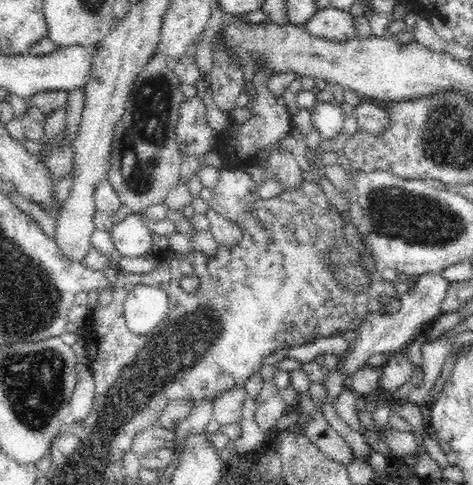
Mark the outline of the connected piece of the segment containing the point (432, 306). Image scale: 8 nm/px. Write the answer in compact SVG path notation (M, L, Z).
M426 273L419 276L415 286L407 293L400 296L401 307L395 313L370 313L364 315L357 335L352 340L352 346L348 353L342 357L339 368L327 375L327 380L322 383L326 387L328 399L334 404L342 390L346 390L346 380L350 380L356 370L369 365L373 355L392 355L398 351L404 351L415 339L424 323L436 319L443 313L441 304L447 295L448 282L440 273Z

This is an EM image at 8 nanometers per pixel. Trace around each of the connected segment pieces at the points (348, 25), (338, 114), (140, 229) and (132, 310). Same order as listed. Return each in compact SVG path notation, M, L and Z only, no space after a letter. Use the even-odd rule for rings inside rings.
M326 7L318 10L304 25L312 35L324 40L343 43L354 38L354 18L350 12Z
M316 100L310 109L312 113L313 128L320 133L322 140L337 138L343 130L342 122L345 115L335 102L324 102Z
M130 213L119 223L112 226L110 237L122 256L136 258L153 254L152 231L142 221L141 214Z
M137 284L124 299L124 320L130 332L148 335L168 314L169 296L162 288Z

